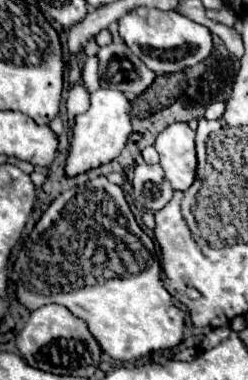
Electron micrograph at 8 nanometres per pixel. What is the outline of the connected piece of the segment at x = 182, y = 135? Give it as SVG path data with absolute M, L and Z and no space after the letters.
M188 123L168 125L154 143L160 155L160 167L174 189L186 191L196 177L196 149L194 131Z

